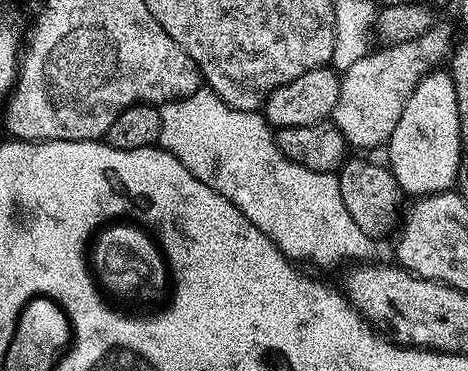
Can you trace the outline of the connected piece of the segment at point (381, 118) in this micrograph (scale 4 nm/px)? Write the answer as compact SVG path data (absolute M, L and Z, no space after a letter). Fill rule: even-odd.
M435 27L414 41L375 48L375 53L374 50L367 52L345 69L338 83L340 99L336 99L332 123L344 135L347 146L354 148L355 145L358 149L385 146L392 131L396 131L396 123L400 123L400 115L412 91L416 91L427 73L447 60L451 49L449 31Z

